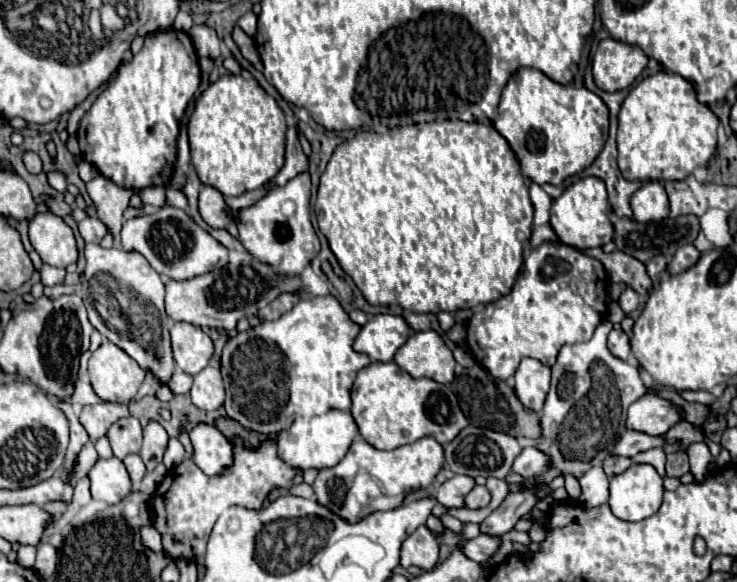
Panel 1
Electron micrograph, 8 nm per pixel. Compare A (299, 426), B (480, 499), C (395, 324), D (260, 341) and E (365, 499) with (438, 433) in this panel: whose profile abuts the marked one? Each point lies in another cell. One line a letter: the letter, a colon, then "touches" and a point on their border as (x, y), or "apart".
A: touches (355, 422)
B: apart
C: touches (381, 361)
D: touches (353, 384)
E: touches (400, 445)

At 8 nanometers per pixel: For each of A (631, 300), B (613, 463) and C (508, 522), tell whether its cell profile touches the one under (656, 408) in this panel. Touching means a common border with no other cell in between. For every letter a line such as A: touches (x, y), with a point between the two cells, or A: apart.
A: apart
B: apart
C: touches (656, 395)

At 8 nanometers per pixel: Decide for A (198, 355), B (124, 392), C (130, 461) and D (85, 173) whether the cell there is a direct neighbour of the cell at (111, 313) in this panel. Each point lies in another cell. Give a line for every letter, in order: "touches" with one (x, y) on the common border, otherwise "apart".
A: touches (170, 345)
B: touches (125, 352)
C: apart
D: apart

